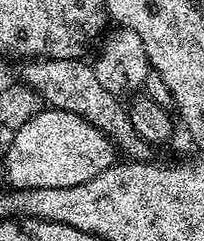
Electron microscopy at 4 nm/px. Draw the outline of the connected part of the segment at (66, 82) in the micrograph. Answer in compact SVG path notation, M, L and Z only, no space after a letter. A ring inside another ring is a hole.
M82 58L69 59L37 59L28 60L20 67L20 80L42 97L44 104L52 110L77 113L85 118L95 128L101 129L103 134L115 145L116 150L132 162L148 162L151 158L152 146L139 137L134 131L126 106L118 94L107 91L90 62ZM124 154L124 155L123 155Z

